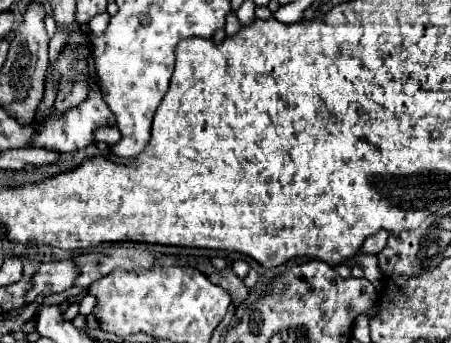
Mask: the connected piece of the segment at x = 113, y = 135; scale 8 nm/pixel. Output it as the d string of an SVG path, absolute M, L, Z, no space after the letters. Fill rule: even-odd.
M116 126L104 128L104 130L98 130L98 132L96 132L96 142L106 142L106 144L114 146L118 140L120 140L120 132L118 132Z

